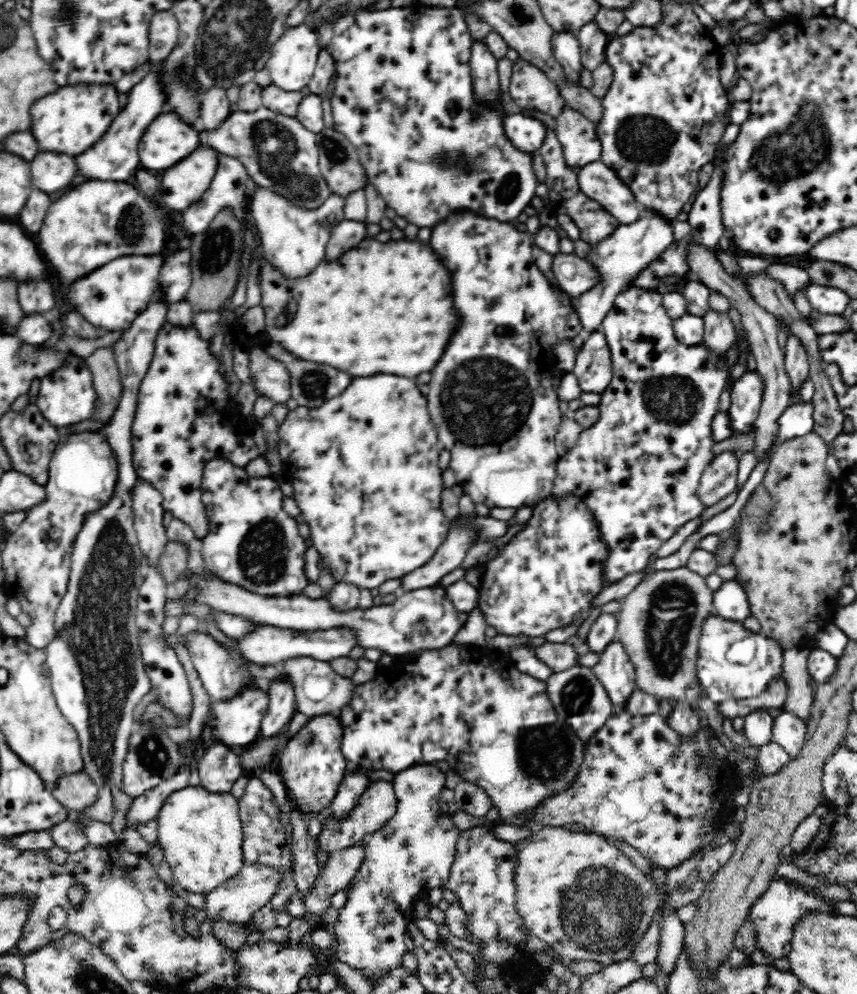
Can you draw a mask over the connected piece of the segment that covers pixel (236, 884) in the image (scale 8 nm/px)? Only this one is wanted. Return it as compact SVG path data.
M245 864L236 876L224 880L220 886L206 892L204 909L214 922L226 921L243 924L246 920L250 920L250 916L256 910L260 910L268 902L268 898L272 898L272 894L278 890L278 884L280 884L278 867Z

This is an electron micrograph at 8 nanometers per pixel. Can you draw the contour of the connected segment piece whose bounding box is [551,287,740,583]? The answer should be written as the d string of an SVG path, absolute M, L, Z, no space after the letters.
M634 287L626 288L614 298L601 325L611 350L613 377L601 394L598 422L583 429L576 446L560 456L551 494L575 494L586 503L609 550L603 562L603 577L612 583L626 574L644 570L649 566L650 556L686 522L700 517L706 508L697 492L704 469L716 456L712 421L721 411L722 391L730 392L735 381L731 370L738 364L740 355L738 339L720 356L713 354L703 340L694 346L678 341L672 328L674 321L664 309L663 297L658 289Z

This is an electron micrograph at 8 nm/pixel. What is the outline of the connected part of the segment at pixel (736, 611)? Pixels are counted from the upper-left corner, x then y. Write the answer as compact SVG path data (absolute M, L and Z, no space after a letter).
M734 579L724 580L720 588L712 592L712 604L714 612L726 620L743 622L752 616L744 587Z

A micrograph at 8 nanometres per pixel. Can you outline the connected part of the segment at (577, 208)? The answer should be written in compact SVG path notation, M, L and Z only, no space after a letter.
M551 129L547 130L544 144L536 151L536 154L542 156L546 165L548 176L545 185L548 187L548 193L550 194L550 205L548 208L553 214L570 217L580 230L579 240L584 241L591 248L598 246L602 240L610 238L622 224L615 217L612 217L612 214L608 213L608 210L604 209L602 204L595 202L582 193L577 183L577 174L574 174L571 168L567 166L561 144L554 131Z

